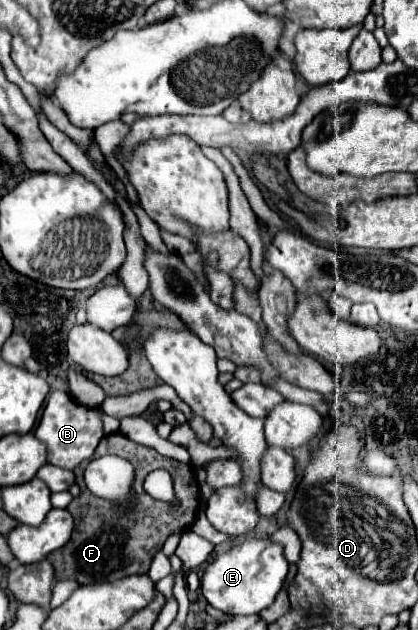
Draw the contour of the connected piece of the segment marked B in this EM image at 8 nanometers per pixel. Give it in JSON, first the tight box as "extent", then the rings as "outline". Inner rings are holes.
{"extent":[34,391,104,469],"outline":[[[52,391],[48,401],[46,401],[42,419],[40,419],[34,435],[42,443],[46,443],[46,453],[48,453],[50,465],[56,465],[56,467],[62,467],[62,469],[74,469],[80,461],[92,459],[94,449],[98,447],[100,439],[104,437],[102,409],[78,405],[68,393]]]}

